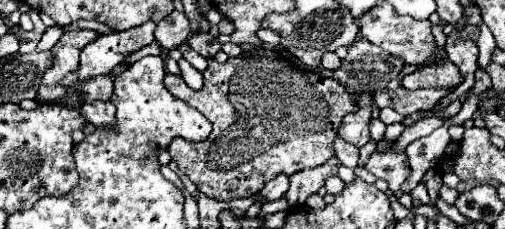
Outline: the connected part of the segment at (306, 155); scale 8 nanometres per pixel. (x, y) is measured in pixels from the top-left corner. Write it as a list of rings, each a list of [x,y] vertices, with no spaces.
[[[251,49],[237,57],[227,59],[225,63],[217,63],[209,59],[209,67],[203,73],[205,85],[201,91],[193,91],[187,87],[181,75],[165,75],[165,87],[197,111],[201,111],[213,125],[211,137],[207,141],[183,141],[175,139],[167,148],[171,159],[177,161],[179,169],[195,183],[199,191],[217,201],[229,201],[235,197],[251,197],[263,185],[277,175],[293,175],[305,167],[317,167],[327,163],[333,155],[333,141],[339,135],[339,125],[347,113],[355,111],[355,101],[347,93],[347,89],[331,77],[321,77],[313,71],[301,69],[295,63],[279,57],[277,51],[271,49]]]

